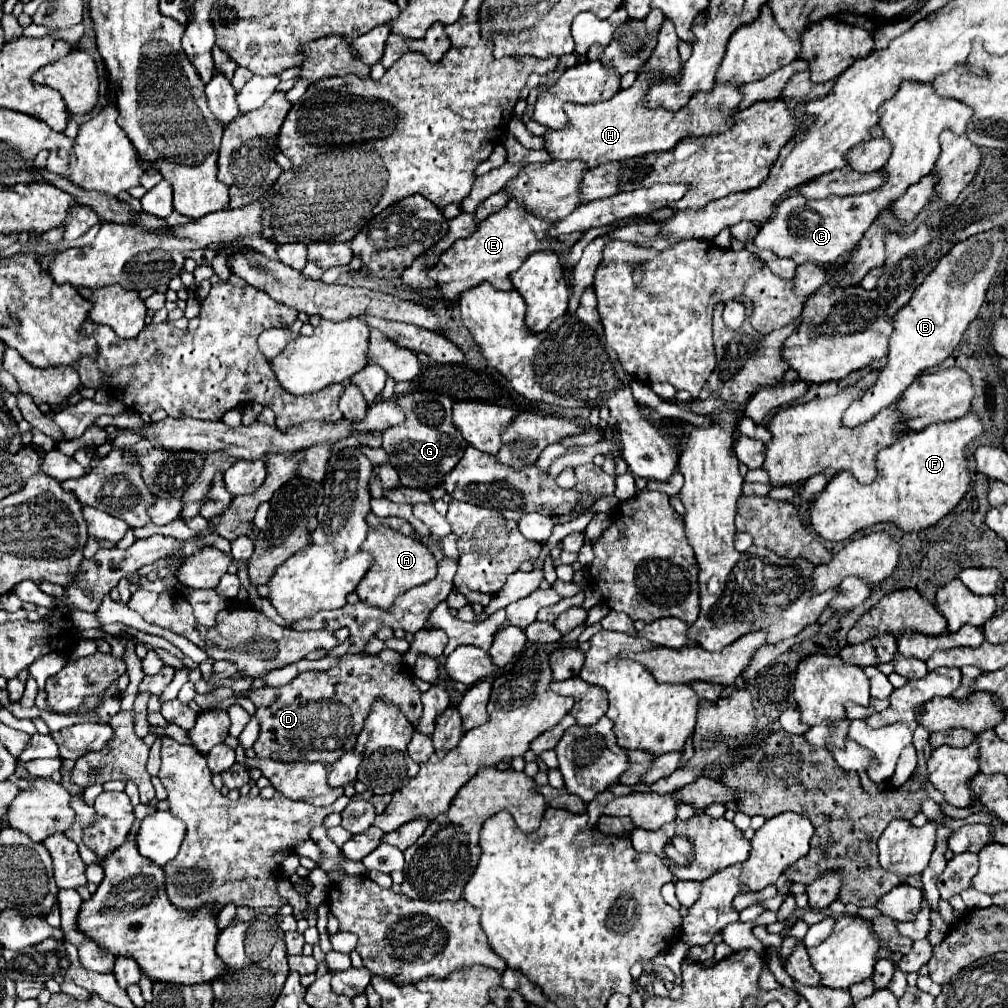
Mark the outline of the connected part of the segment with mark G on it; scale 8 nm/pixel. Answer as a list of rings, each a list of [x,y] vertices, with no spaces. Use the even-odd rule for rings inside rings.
[[[415,390],[399,396],[397,402],[403,406],[407,420],[391,430],[383,430],[383,450],[389,454],[389,462],[399,472],[403,486],[421,488],[425,492],[433,490],[463,458],[463,450],[469,446],[453,424],[453,400],[445,394]]]

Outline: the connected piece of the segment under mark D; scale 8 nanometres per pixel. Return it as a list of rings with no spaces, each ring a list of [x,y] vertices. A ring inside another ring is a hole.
[[[357,602],[337,610],[321,610],[311,618],[301,618],[299,622],[289,624],[291,629],[297,631],[349,628],[353,646],[333,670],[301,672],[285,686],[263,686],[249,696],[249,700],[257,706],[255,716],[261,722],[261,734],[253,744],[257,758],[271,758],[279,762],[311,760],[327,764],[339,760],[355,746],[357,738],[351,736],[359,734],[363,718],[371,712],[371,702],[375,698],[387,698],[389,702],[395,702],[409,716],[411,724],[419,722],[423,712],[421,690],[413,684],[409,666],[405,662],[383,664],[377,656],[363,656],[363,646],[379,630],[379,608]]]

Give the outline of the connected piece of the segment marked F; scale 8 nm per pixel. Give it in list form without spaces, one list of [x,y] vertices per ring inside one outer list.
[[[969,412],[951,422],[931,424],[921,432],[909,432],[893,446],[881,450],[877,454],[879,476],[871,484],[859,484],[849,470],[839,472],[811,506],[809,520],[815,532],[825,540],[841,542],[861,528],[887,520],[905,532],[937,524],[967,494],[971,486],[965,460],[967,446],[985,430],[981,418]]]

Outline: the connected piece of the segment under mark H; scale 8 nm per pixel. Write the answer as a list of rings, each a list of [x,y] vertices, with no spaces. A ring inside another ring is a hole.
[[[663,26],[659,32],[657,48],[653,50],[651,58],[645,62],[641,72],[637,74],[637,80],[631,88],[621,90],[611,100],[597,102],[597,104],[565,104],[565,112],[569,116],[569,126],[565,130],[549,130],[545,134],[547,150],[555,160],[573,160],[581,158],[591,168],[613,162],[613,160],[625,160],[639,154],[649,152],[663,152],[673,148],[677,142],[689,136],[709,136],[709,134],[721,134],[727,132],[735,120],[735,110],[739,102],[743,100],[743,94],[739,92],[739,86],[733,82],[715,82],[713,90],[709,92],[697,92],[691,96],[689,104],[683,106],[677,112],[665,110],[665,108],[647,108],[647,94],[655,84],[665,82],[667,78],[681,78],[683,62],[677,52],[677,34],[673,26]]]

